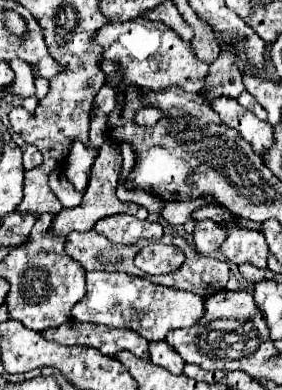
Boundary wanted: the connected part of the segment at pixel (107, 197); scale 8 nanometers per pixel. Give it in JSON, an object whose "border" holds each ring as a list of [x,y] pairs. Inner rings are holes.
{"border":[[[105,141],[99,147],[99,155],[95,157],[95,163],[91,167],[91,177],[89,177],[89,185],[87,191],[83,193],[83,201],[77,207],[69,207],[69,209],[61,209],[59,215],[53,217],[53,225],[51,225],[51,237],[61,237],[67,235],[71,231],[91,231],[93,225],[109,215],[117,215],[117,213],[129,213],[135,215],[139,219],[147,219],[147,209],[137,205],[137,203],[123,203],[117,199],[115,195],[115,187],[117,187],[117,179],[121,173],[121,151],[117,145],[111,145],[111,141]]]}

